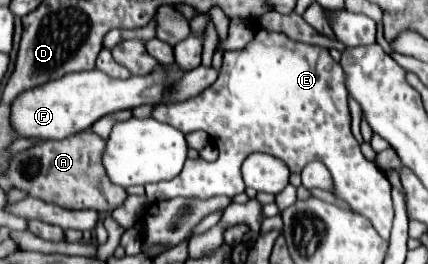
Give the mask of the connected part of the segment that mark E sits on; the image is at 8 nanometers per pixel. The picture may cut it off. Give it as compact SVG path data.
M258 28L256 38L234 56L234 52L224 54L224 64L220 70L218 80L208 86L198 96L192 96L188 100L180 102L168 102L158 104L152 110L152 118L174 124L182 132L194 132L204 130L214 138L214 144L220 150L220 156L216 162L186 162L182 172L168 180L168 182L156 182L146 186L146 196L150 202L156 200L168 200L168 198L198 198L208 200L212 196L236 196L244 192L244 182L240 176L240 166L246 156L252 152L266 152L282 160L292 172L300 172L306 162L320 160L326 164L326 168L332 174L334 182L334 196L344 200L354 212L364 214L372 226L378 230L378 234L386 240L390 240L390 230L394 222L394 206L390 196L390 182L384 176L380 168L376 168L370 160L364 158L360 152L360 144L350 132L350 110L348 110L348 92L344 88L344 70L338 62L334 62L326 48L320 46L308 46L302 42L294 42L284 34L278 32L266 32Z

